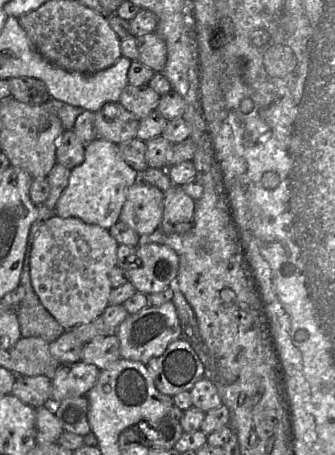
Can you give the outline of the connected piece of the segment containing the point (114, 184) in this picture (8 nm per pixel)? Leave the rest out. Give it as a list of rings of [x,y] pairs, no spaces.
[[[97,137],[86,145],[84,161],[71,169],[68,186],[57,201],[55,213],[61,218],[75,217],[108,230],[119,221],[126,192],[138,180],[139,173],[122,159],[117,144]]]

